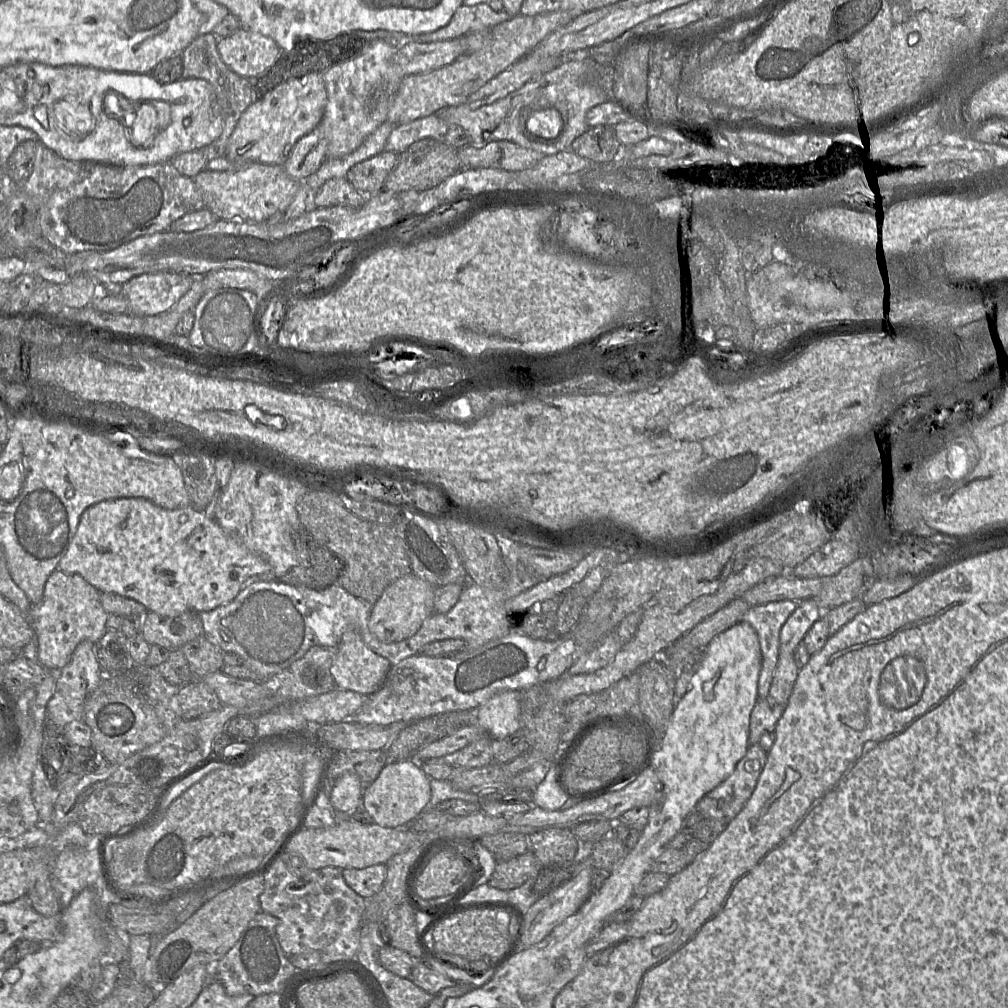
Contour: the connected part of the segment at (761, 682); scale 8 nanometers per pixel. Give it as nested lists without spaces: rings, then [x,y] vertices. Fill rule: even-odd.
[[[774,601],[751,606],[744,615],[744,622],[756,631],[760,643],[762,664],[758,679],[758,699],[767,698],[779,658],[780,631],[798,602]]]

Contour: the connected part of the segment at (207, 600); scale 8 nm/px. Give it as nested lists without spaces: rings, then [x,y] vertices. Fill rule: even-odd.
[[[116,498],[96,503],[82,513],[67,552],[59,561],[58,569],[68,574],[80,575],[101,593],[113,593],[133,599],[144,605],[148,612],[172,617],[185,612],[210,611],[229,603],[249,581],[259,575],[270,573],[271,566],[263,557],[251,552],[239,541],[227,535],[215,520],[207,518],[203,511],[196,510],[192,506],[165,509],[144,498]]]

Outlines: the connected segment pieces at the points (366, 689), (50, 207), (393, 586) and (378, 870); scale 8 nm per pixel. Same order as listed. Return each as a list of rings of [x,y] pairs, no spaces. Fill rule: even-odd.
[[[348,630],[335,648],[331,673],[336,687],[370,696],[382,686],[391,667],[365,644],[358,631]]]
[[[40,143],[37,146],[37,157],[35,159],[31,175],[21,186],[14,186],[14,188],[20,188],[37,203],[39,208],[42,237],[45,238],[51,245],[59,248],[67,255],[87,250],[108,251],[115,249],[138,237],[166,231],[175,220],[181,218],[186,213],[196,211],[204,207],[202,196],[193,178],[181,175],[171,165],[171,163],[159,163],[143,166],[114,166],[111,164],[96,162],[70,161],[62,158],[54,151]]]
[[[413,573],[392,582],[372,605],[368,623],[372,634],[386,643],[399,642],[414,635],[425,619],[435,612],[436,587]]]
[[[378,864],[363,869],[344,869],[343,877],[347,885],[364,899],[377,894],[387,876],[386,864]]]

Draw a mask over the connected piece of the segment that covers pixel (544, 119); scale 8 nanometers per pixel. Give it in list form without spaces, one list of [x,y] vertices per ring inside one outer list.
[[[524,107],[520,114],[520,126],[524,135],[535,142],[556,142],[564,130],[560,112],[551,107]]]

